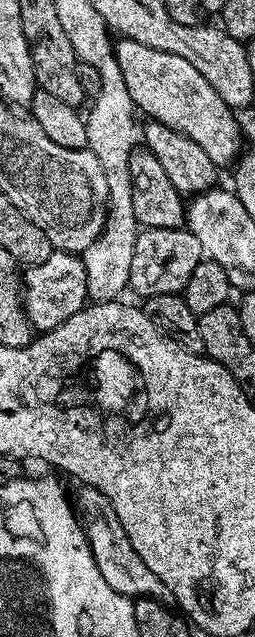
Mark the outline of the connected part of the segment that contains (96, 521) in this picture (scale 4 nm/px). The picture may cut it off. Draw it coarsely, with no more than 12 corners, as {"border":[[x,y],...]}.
{"border":[[81,485],[75,505],[107,587],[164,598],[107,495]]}

